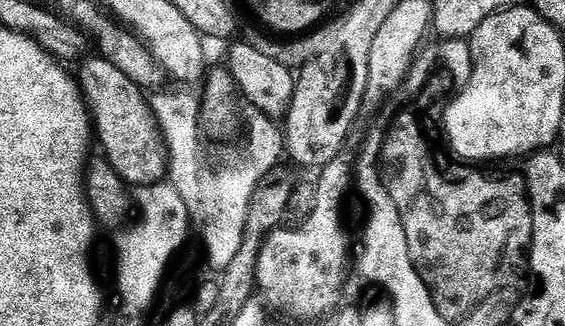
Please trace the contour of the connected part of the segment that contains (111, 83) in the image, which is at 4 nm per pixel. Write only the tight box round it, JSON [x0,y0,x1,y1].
[79,57,169,188]

